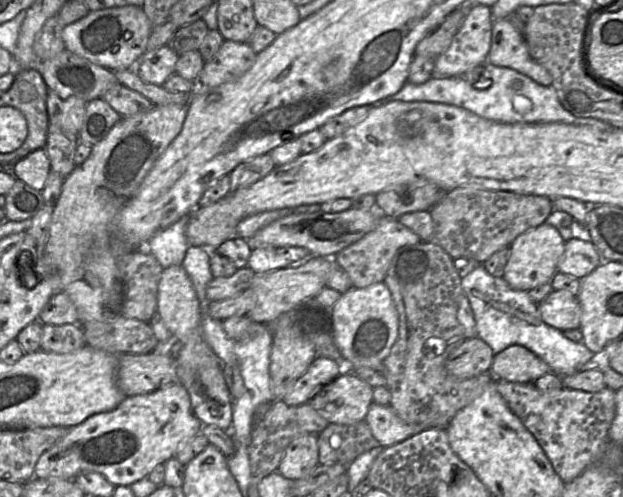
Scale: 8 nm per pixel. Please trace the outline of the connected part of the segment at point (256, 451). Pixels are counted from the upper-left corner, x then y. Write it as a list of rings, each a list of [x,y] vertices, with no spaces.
[[[282,400],[273,401],[266,416],[255,424],[249,440],[249,458],[252,474],[257,477],[264,477],[277,472],[284,451],[292,440],[307,433],[319,434],[328,425],[329,422],[320,416],[308,403],[291,406]]]

